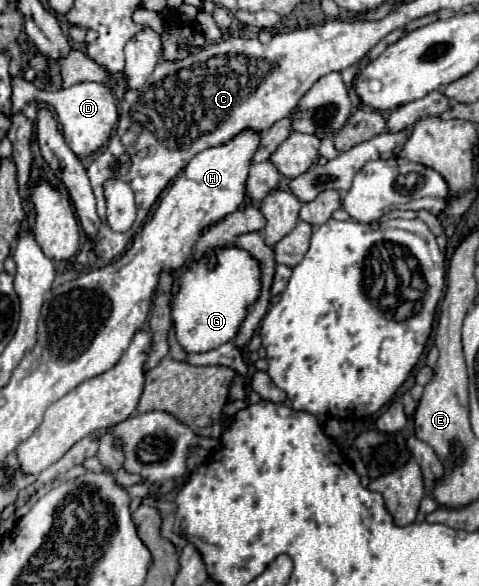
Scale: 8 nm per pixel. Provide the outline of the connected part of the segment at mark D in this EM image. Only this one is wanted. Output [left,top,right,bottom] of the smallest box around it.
[38,83,118,157]

